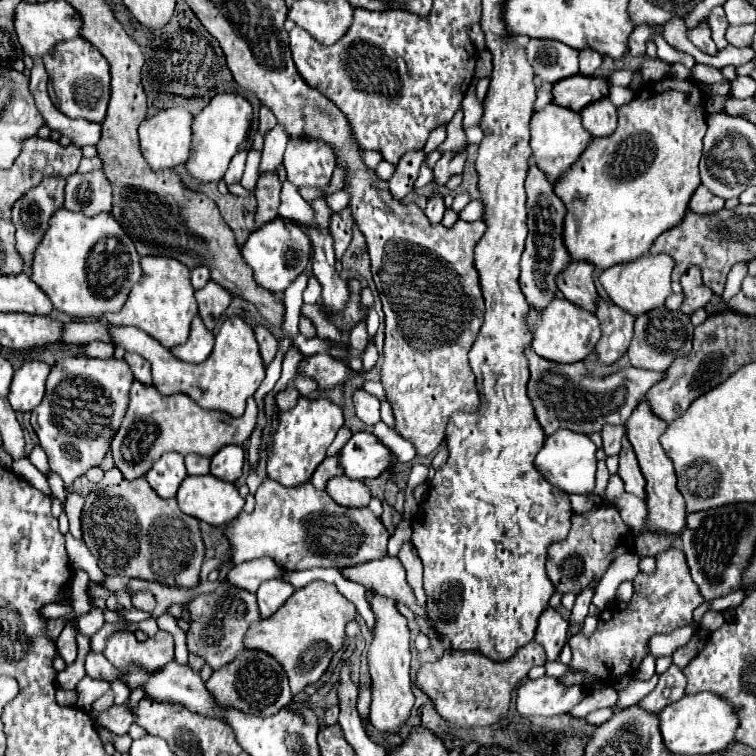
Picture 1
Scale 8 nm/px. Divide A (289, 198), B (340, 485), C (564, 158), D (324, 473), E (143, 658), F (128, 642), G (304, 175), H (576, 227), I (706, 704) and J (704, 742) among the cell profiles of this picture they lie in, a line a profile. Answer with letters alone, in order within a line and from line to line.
A
B
C
D
E F
G
H
I J

